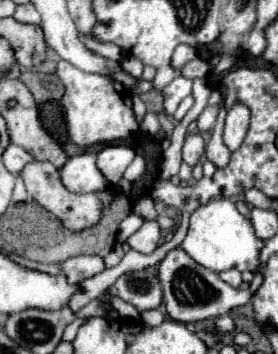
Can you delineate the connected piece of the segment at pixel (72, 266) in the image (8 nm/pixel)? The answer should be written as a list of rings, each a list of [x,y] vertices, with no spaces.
[[[81,255],[81,257],[71,257],[61,263],[61,273],[67,275],[67,283],[79,283],[91,275],[97,275],[105,269],[105,263],[97,255]]]

